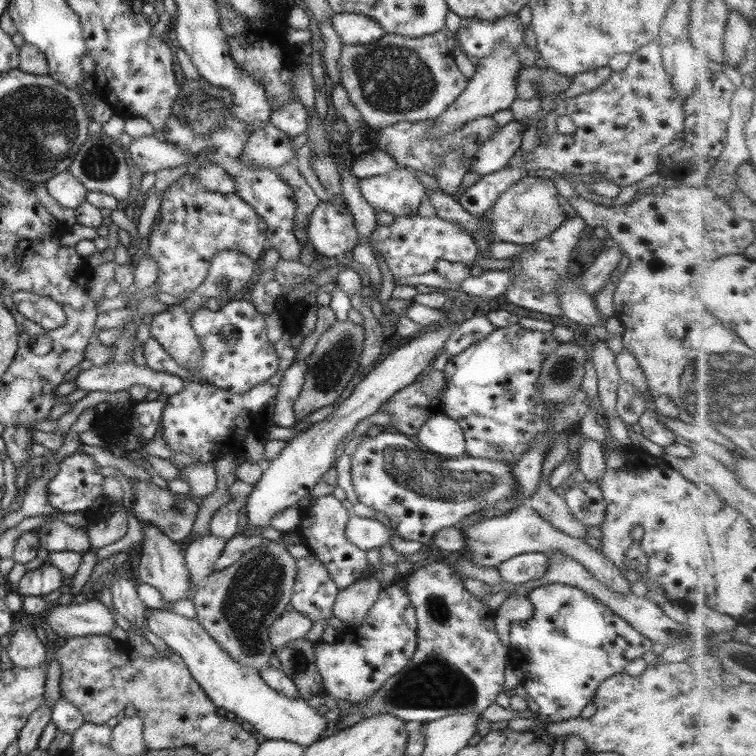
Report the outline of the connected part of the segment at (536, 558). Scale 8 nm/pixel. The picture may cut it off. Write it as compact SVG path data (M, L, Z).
M525 553L500 562L496 569L499 576L507 585L514 587L517 584L533 581L547 570L548 560L545 553Z

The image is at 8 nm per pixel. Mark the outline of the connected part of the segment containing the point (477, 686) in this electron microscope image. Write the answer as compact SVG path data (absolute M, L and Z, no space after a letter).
M432 559L415 565L405 580L404 591L414 608L416 619L416 647L411 660L397 674L390 676L382 687L364 702L352 704L350 712L363 710L367 718L376 714L391 714L413 726L443 718L450 714L481 713L495 703L495 696L503 689L503 670L508 664L508 647L501 644L495 631L494 611L477 600L464 587L454 569Z

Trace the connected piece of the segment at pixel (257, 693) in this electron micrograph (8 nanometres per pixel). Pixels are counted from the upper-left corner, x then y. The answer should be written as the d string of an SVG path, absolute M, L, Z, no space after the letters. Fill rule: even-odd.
M153 610L153 613L149 613L149 617L146 618L146 624L147 628L157 638L161 638L171 650L175 651L175 654L180 656L190 672L191 678L196 680L196 683L216 708L223 708L227 712L232 712L237 718L251 724L260 739L288 740L305 748L319 740L321 733L330 733L329 725L323 716L317 714L316 709L309 707L303 698L299 696L281 696L279 692L269 688L254 668L237 664L234 660L231 660L231 657L227 656L222 648L219 648L219 645L194 619L185 619L183 616L175 615L170 611Z

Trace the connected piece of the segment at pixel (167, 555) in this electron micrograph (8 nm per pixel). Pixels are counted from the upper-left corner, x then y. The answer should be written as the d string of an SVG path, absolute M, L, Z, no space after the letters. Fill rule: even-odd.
M141 522L140 525L143 529L143 540L141 540L141 556L139 556L137 564L137 578L156 588L163 601L167 603L185 600L187 595L192 596L188 590L188 572L180 546L155 530L151 524Z

